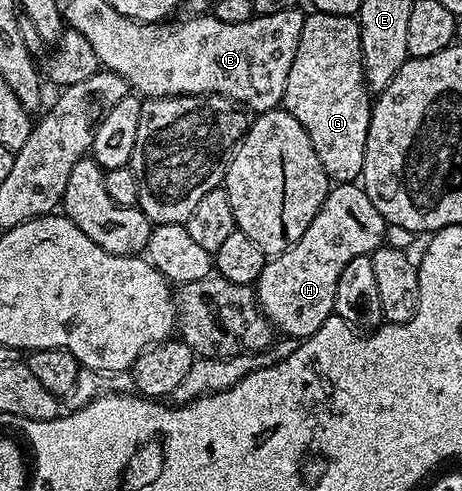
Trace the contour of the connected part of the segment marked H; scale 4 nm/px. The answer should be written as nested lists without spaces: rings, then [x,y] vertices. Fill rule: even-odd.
[[[342,182],[333,185],[328,191],[322,208],[310,220],[310,228],[302,232],[299,240],[281,254],[269,257],[262,268],[262,276],[254,284],[256,300],[260,303],[260,311],[268,318],[281,335],[299,340],[310,337],[334,312],[334,288],[338,288],[338,276],[342,276],[342,268],[354,260],[354,256],[363,254],[371,256],[379,246],[385,245],[384,217],[374,208],[370,196],[366,196],[363,188],[356,182]]]

